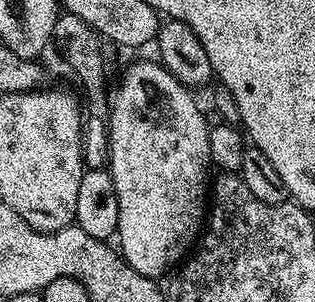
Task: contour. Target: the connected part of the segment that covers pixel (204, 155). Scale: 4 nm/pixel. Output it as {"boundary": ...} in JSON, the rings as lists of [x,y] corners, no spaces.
{"boundary":[[[151,59],[151,61],[132,62],[126,69],[126,81],[120,82],[118,90],[115,93],[113,90],[112,93],[109,119],[110,164],[108,168],[112,175],[112,183],[116,187],[116,199],[120,202],[120,219],[118,220],[116,245],[121,252],[122,258],[133,269],[140,271],[140,275],[144,275],[145,277],[161,278],[161,273],[167,272],[166,274],[169,274],[187,256],[188,250],[199,240],[200,234],[203,232],[204,218],[208,213],[208,177],[206,181],[206,168],[211,168],[212,165],[210,152],[208,151],[210,125],[208,124],[208,120],[206,121],[205,115],[202,114],[201,107],[194,102],[194,97],[190,93],[193,92],[187,86],[181,85],[165,67],[154,59]]]}

